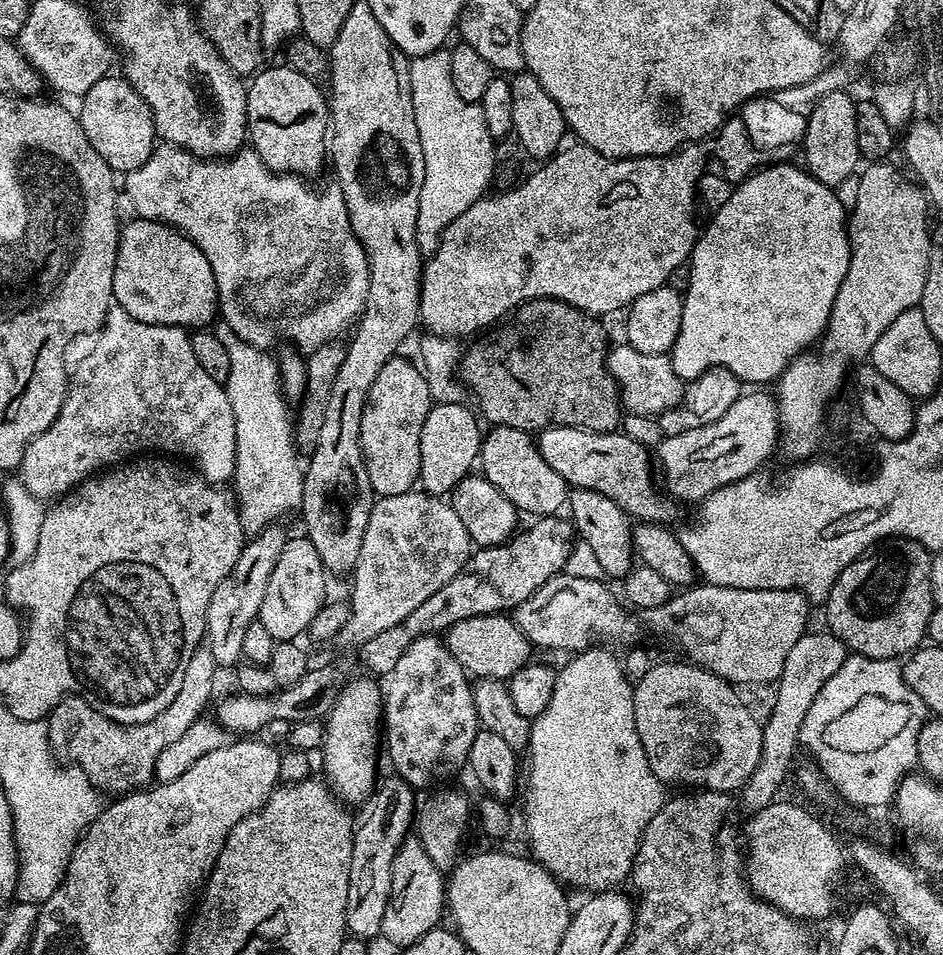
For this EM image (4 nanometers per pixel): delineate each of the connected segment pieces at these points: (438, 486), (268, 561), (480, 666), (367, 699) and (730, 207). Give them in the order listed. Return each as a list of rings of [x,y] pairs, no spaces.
[[[459,401],[435,403],[426,416],[419,435],[419,485],[428,494],[436,497],[449,495],[458,482],[477,463],[482,443],[482,431],[471,410]]]
[[[278,524],[268,526],[245,543],[242,554],[234,564],[234,569],[230,570],[226,578],[219,582],[213,597],[210,598],[206,614],[207,626],[204,642],[214,655],[217,667],[221,669],[228,667],[231,669],[241,661],[243,635],[246,634],[246,627],[259,619],[262,600],[266,594],[266,584],[270,574],[273,573],[278,555],[281,554],[288,539],[288,534],[280,527],[281,525]]]
[[[508,614],[460,620],[448,628],[446,645],[468,676],[481,680],[506,682],[533,659],[532,652],[534,653],[534,645],[528,641],[526,634],[522,634],[522,630],[518,630],[515,619]]]
[[[349,679],[322,724],[323,775],[328,787],[348,806],[363,805],[373,795],[378,784],[376,742],[379,743],[382,738],[382,688],[381,685],[376,685],[379,683],[375,679],[367,679]]]
[[[777,162],[761,167],[735,185],[719,201],[710,219],[712,221],[708,225],[705,223],[700,235],[697,236],[696,245],[692,248],[692,255],[686,264],[688,286],[683,293],[684,309],[682,310],[681,329],[678,330],[677,340],[670,351],[674,374],[678,374],[680,380],[689,382],[698,379],[707,368],[726,367],[745,385],[768,386],[764,384],[770,383],[771,380],[772,383],[779,381],[789,364],[801,352],[811,349],[828,329],[830,310],[834,306],[834,298],[838,298],[838,286],[842,286],[842,278],[846,278],[846,270],[850,266],[850,254],[852,253],[852,245],[848,243],[846,209],[839,201],[835,187],[818,182],[803,167],[795,168],[792,162]]]

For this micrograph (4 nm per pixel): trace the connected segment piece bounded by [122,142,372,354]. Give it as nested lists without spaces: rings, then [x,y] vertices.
[[[160,142],[152,149],[150,158],[146,158],[146,162],[142,162],[142,166],[138,166],[138,170],[129,172],[123,177],[122,192],[134,204],[134,210],[139,219],[156,220],[160,224],[168,224],[171,228],[178,229],[191,238],[194,246],[198,246],[198,250],[202,250],[202,254],[206,254],[206,262],[210,262],[210,270],[214,270],[218,312],[222,320],[224,316],[225,322],[228,323],[226,328],[229,333],[236,335],[242,342],[263,350],[271,349],[271,344],[281,336],[282,339],[292,343],[289,345],[293,349],[307,354],[331,345],[335,341],[332,340],[335,336],[355,325],[356,321],[360,319],[360,313],[364,311],[364,305],[368,303],[368,287],[372,277],[368,273],[368,259],[364,248],[358,242],[358,238],[350,226],[348,207],[339,184],[330,182],[321,192],[315,192],[308,184],[311,183],[299,176],[271,172],[262,162],[262,158],[258,158],[258,154],[251,146],[245,146],[239,152],[220,159],[195,156],[193,152],[188,152],[176,144]]]

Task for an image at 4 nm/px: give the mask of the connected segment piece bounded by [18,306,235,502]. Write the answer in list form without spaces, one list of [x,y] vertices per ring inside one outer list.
[[[113,306],[108,309],[106,318],[95,333],[94,339],[96,341],[93,342],[92,349],[81,358],[76,372],[74,368],[74,371],[71,373],[68,382],[68,392],[64,395],[62,408],[58,416],[54,418],[51,428],[47,428],[45,432],[33,438],[22,454],[18,469],[18,479],[21,484],[26,486],[26,490],[30,490],[30,494],[34,494],[37,500],[48,502],[53,498],[63,496],[65,492],[72,491],[77,484],[84,483],[93,474],[99,473],[109,466],[119,465],[121,462],[127,461],[129,458],[139,457],[141,454],[152,453],[167,454],[172,458],[183,458],[204,479],[209,480],[211,484],[227,485],[235,474],[234,413],[230,408],[230,401],[225,392],[225,385],[214,382],[214,378],[207,376],[206,370],[202,370],[202,366],[198,366],[198,361],[194,358],[194,350],[190,350],[189,333],[185,329],[177,328],[175,324],[147,324],[146,322],[138,322],[138,318],[130,318],[130,314],[126,314],[126,310],[122,310],[119,306]]]

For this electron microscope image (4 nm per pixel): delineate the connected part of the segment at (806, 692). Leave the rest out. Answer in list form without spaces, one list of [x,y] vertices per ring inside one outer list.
[[[807,631],[802,638],[794,642],[794,647],[789,651],[782,668],[782,674],[777,680],[772,712],[763,725],[762,758],[740,792],[749,813],[754,814],[777,799],[778,790],[788,774],[796,748],[798,752],[800,730],[814,698],[847,660],[847,648],[831,631],[812,631]]]

